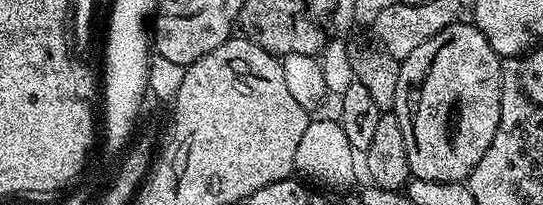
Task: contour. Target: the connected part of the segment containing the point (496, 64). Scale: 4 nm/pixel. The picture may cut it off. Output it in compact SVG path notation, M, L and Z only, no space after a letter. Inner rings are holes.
M464 23L438 30L400 61L394 115L406 137L406 158L410 158L410 170L417 180L467 181L498 130L502 60L475 23Z

